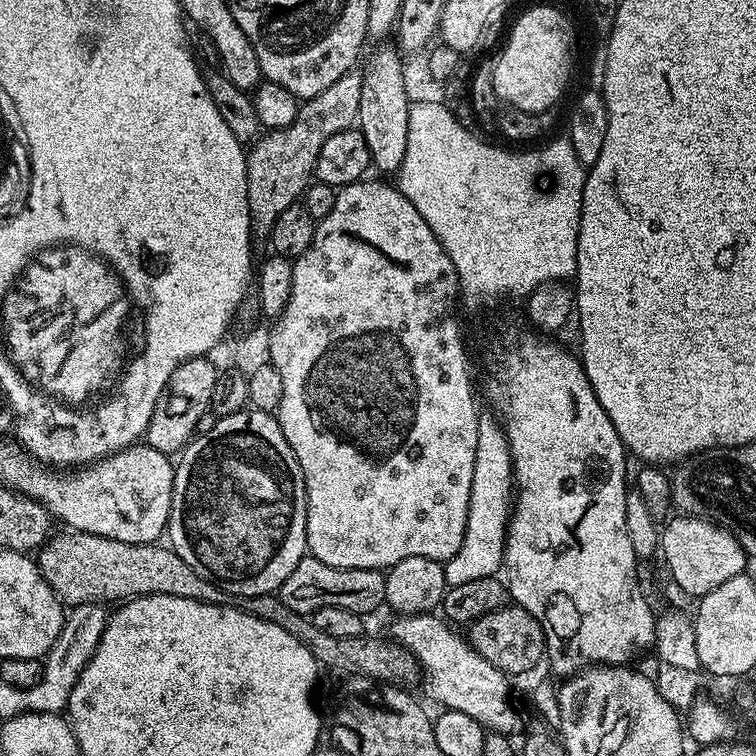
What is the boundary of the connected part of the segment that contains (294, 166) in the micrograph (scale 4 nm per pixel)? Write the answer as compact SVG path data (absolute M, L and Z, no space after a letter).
M359 71L348 72L342 78L338 78L338 82L334 82L334 86L326 86L326 90L322 90L322 94L303 101L297 107L296 117L290 126L269 131L251 145L250 151L247 153L246 190L252 215L252 230L257 237L271 237L272 227L278 214L282 214L282 210L297 203L308 189L308 185L313 183L318 150L322 150L322 145L334 134L353 127L357 123L356 115L358 114L358 102L362 102L363 81L364 77Z

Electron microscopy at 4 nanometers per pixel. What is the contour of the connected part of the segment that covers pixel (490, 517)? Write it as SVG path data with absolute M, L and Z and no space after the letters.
M486 410L481 411L478 451L474 453L474 482L470 482L470 506L466 514L466 532L458 550L444 564L444 577L449 586L474 582L474 578L494 576L501 571L504 564L504 541L510 525L510 507L514 500L513 490L514 473L508 433L497 417L495 420Z

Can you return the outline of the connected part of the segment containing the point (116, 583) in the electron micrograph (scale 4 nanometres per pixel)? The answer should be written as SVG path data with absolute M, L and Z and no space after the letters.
M64 530L61 536L53 535L39 549L38 563L46 582L65 605L91 604L108 600L122 602L136 596L170 594L192 601L206 602L227 608L242 609L252 617L273 622L293 634L316 660L317 665L348 674L361 675L367 679L397 686L410 686L419 673L412 653L403 645L387 640L368 640L363 636L332 636L312 623L309 617L286 606L275 593L242 596L222 590L201 575L190 570L190 566L179 558L176 551L164 544L126 543L117 539L102 538L101 535L86 534L75 530Z

